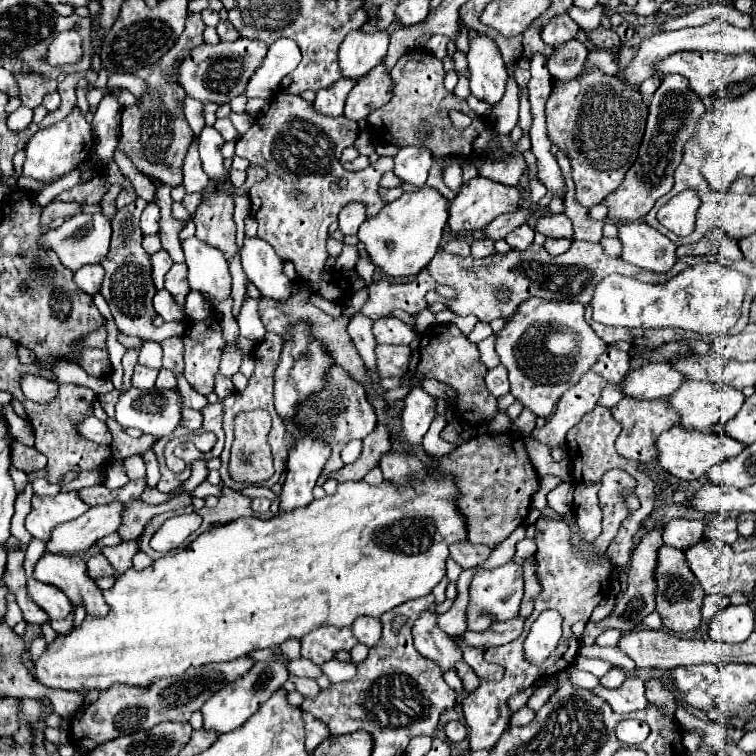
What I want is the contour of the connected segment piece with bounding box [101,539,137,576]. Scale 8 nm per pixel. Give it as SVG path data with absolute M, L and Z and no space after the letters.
M136 539L131 542L122 542L116 546L101 548L101 553L113 565L117 576L123 574L132 566L132 558L136 552Z

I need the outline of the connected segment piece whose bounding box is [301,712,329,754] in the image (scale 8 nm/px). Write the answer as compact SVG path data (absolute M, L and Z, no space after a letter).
M301 712L301 718L305 722L305 748L311 754L325 738L329 738L327 726L323 726L323 722L315 720L315 716L309 716L307 712Z

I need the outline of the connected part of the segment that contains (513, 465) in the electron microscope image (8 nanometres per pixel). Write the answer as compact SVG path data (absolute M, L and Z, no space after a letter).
M509 434L473 436L449 456L441 458L439 472L457 476L457 484L463 492L459 510L467 520L469 542L489 546L491 550L525 522L531 498L539 490L539 476L531 464L525 442L513 440Z

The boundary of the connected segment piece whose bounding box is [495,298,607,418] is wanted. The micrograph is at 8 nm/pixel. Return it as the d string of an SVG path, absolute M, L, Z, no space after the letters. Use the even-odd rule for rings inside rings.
M529 298L511 316L507 316L505 328L495 334L495 350L501 358L501 364L509 372L511 394L537 416L551 416L555 402L559 402L563 392L575 386L581 374L597 362L603 350L607 350L607 344L587 326L583 314L585 306L581 302L551 302ZM559 326L567 326L577 334L577 350L573 356L555 358L545 348L545 338L553 328Z

